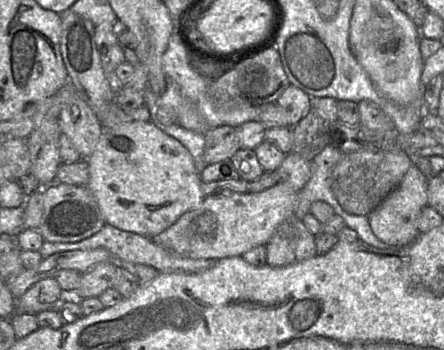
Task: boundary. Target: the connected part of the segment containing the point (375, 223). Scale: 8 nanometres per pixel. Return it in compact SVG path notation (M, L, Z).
M414 164L408 169L400 184L367 216L375 236L393 248L402 248L413 243L420 235L418 218L423 208L428 206L428 179Z

